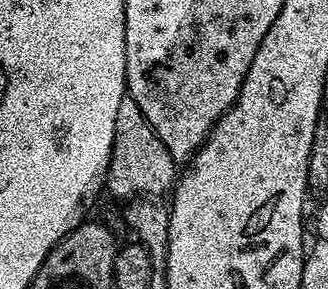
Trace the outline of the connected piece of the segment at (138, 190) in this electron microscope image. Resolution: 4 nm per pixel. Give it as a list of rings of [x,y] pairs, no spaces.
[[[128,95],[125,96],[115,119],[115,141],[106,179],[108,194],[121,198],[121,201],[136,197],[163,197],[161,195],[166,196],[173,189],[176,176],[177,164],[167,152],[166,145],[150,128],[139,105]]]

